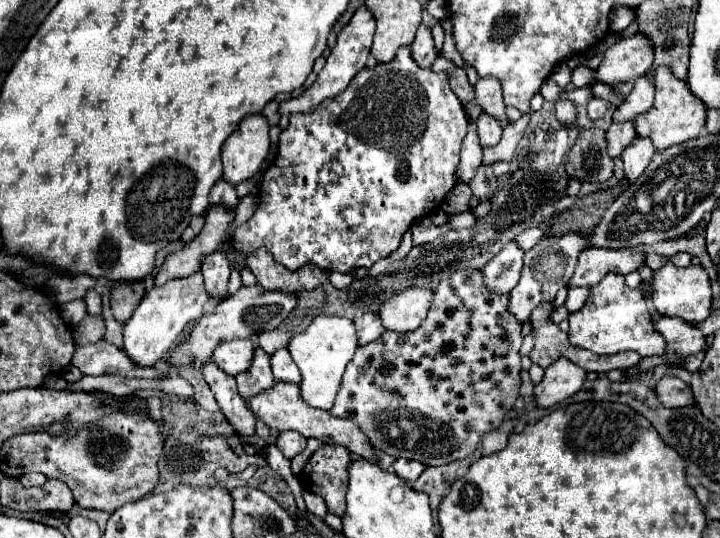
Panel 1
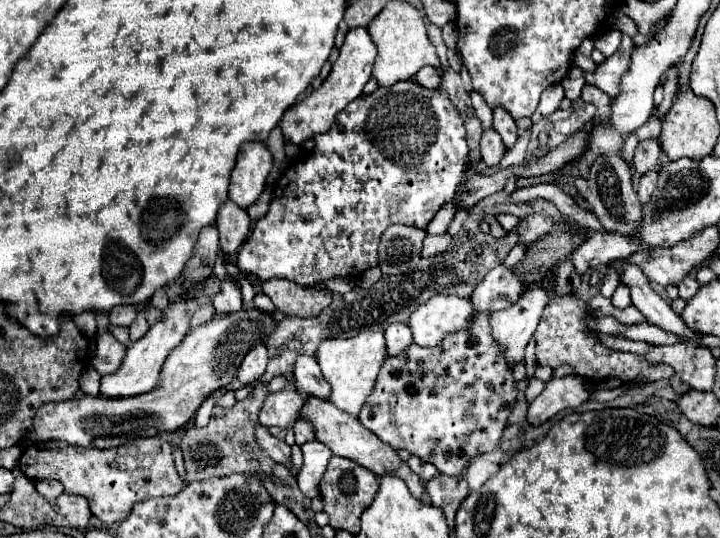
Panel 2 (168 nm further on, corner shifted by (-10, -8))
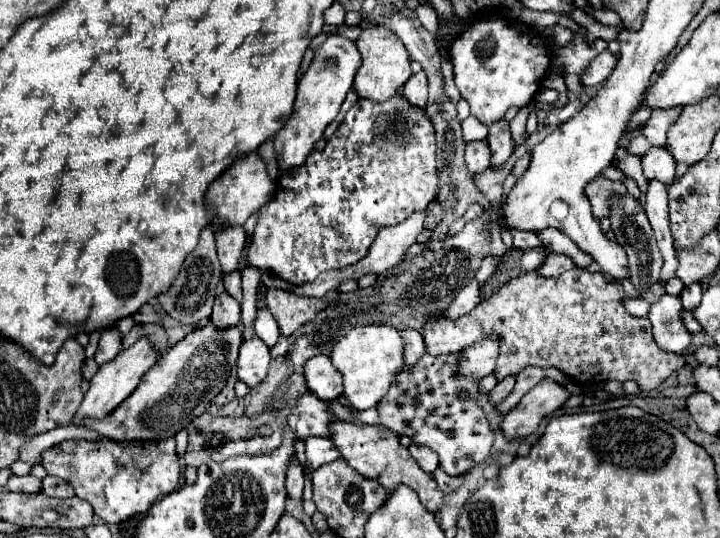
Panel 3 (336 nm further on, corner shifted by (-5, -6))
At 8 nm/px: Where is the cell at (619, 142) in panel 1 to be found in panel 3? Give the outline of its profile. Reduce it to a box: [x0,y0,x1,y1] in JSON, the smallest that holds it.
[641,147,677,185]

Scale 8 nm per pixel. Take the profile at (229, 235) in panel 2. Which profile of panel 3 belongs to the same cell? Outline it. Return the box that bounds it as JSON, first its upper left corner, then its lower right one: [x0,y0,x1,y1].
[215,225,247,273]

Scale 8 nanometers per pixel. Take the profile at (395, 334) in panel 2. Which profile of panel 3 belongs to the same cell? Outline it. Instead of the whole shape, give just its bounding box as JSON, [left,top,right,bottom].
[401,329,427,367]

